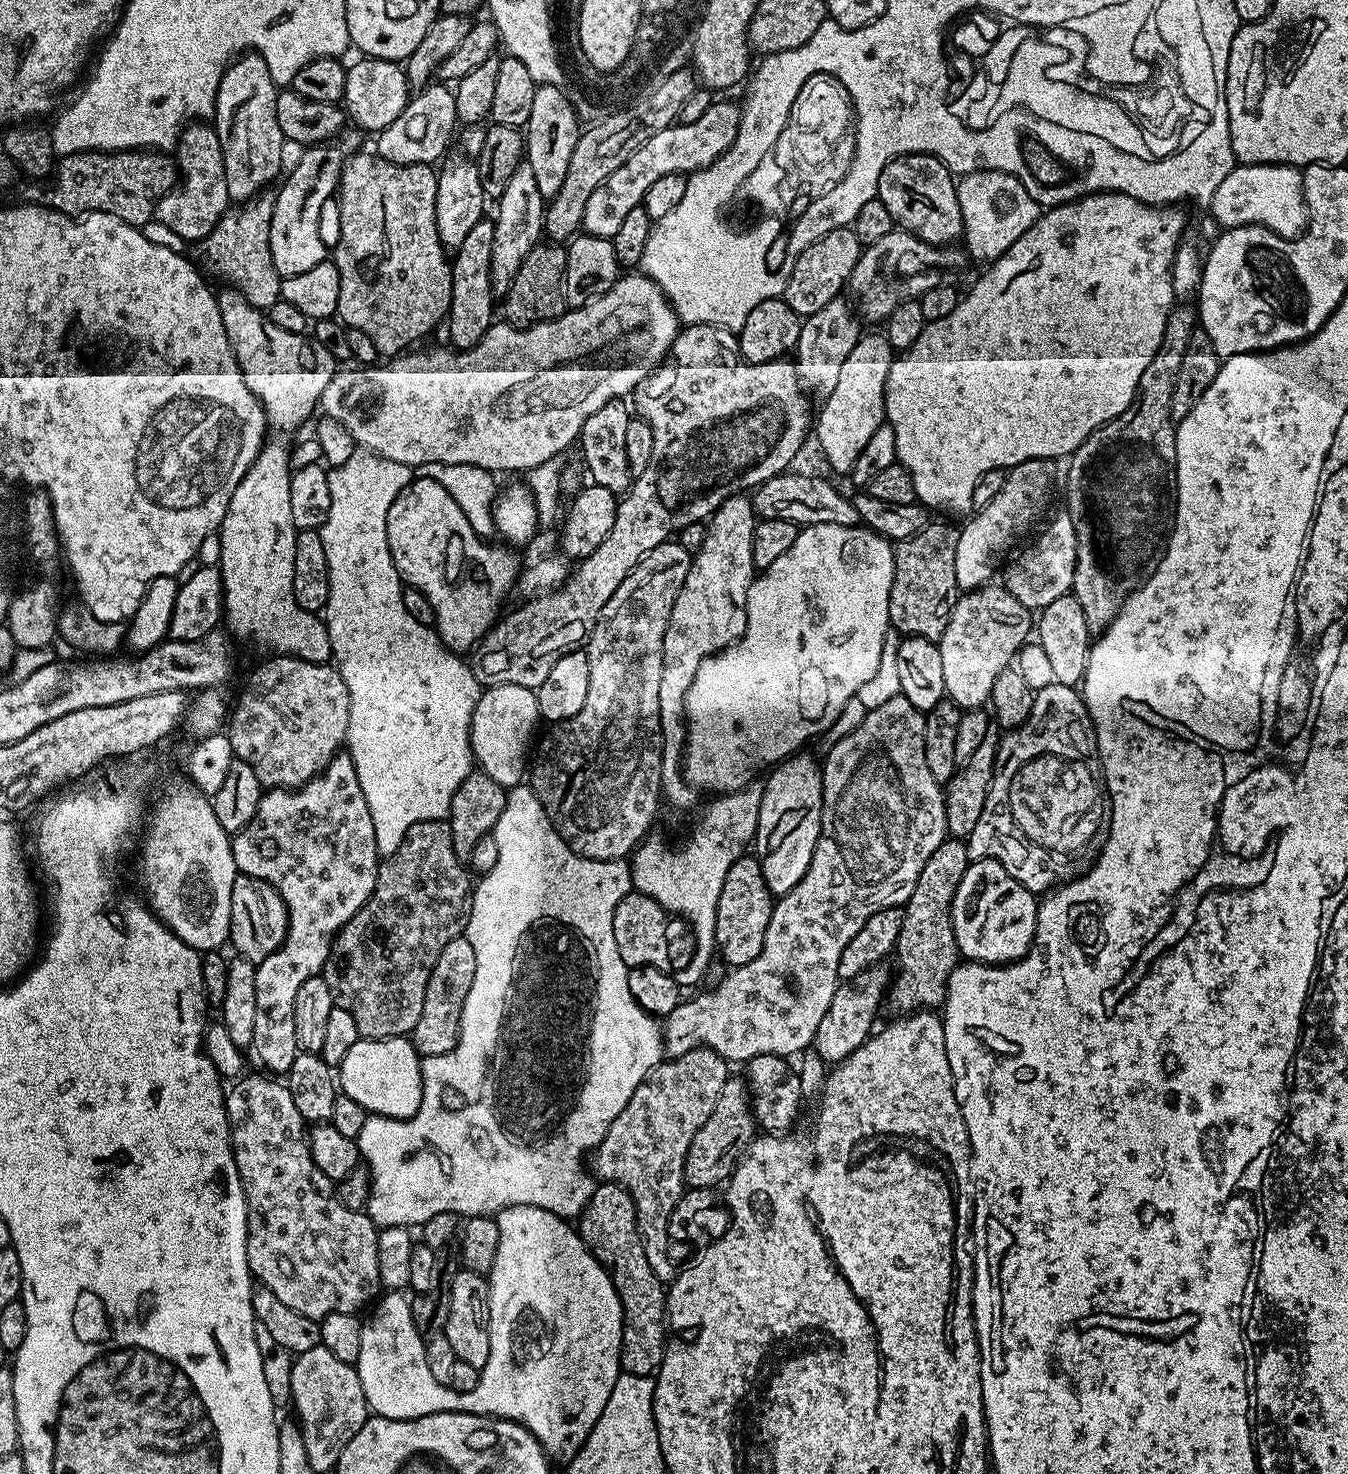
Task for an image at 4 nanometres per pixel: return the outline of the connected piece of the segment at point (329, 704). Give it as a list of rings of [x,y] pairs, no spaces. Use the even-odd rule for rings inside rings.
[[[279,654],[268,659],[272,660],[258,665],[249,674],[236,700],[236,709],[233,712],[231,709],[226,737],[232,744],[233,757],[254,766],[254,774],[258,774],[261,786],[291,790],[313,780],[345,747],[350,722],[350,694],[339,668],[331,663],[315,664],[296,656]]]

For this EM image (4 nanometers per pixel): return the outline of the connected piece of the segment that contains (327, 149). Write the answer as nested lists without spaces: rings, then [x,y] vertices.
[[[356,130],[339,133],[341,149],[336,142],[305,147],[292,173],[283,177],[284,185],[282,180],[280,193],[274,196],[274,214],[270,218],[270,254],[280,277],[302,274],[326,259],[320,215],[324,212],[324,203],[337,195],[346,154],[355,153],[361,147],[359,135]]]

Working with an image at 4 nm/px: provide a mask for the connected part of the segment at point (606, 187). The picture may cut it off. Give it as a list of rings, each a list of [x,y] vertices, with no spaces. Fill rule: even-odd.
[[[713,102],[698,122],[689,125],[677,122],[654,134],[654,138],[650,138],[641,148],[634,150],[634,154],[630,154],[630,158],[626,158],[626,162],[622,162],[622,166],[618,166],[614,174],[607,176],[602,186],[594,190],[594,194],[590,194],[590,202],[586,202],[583,231],[589,236],[610,238],[618,234],[626,214],[643,205],[646,190],[650,190],[650,185],[658,182],[658,178],[675,172],[691,174],[702,168],[709,168],[734,142],[740,125],[740,109],[739,103]]]

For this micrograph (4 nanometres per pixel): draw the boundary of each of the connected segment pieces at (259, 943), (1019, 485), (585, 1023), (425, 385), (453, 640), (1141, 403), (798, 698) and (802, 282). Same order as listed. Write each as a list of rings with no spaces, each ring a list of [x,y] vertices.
[[[237,875],[230,898],[230,944],[252,964],[261,964],[267,956],[282,946],[288,933],[288,908],[278,890],[264,880]]]
[[[1027,460],[1007,469],[1002,490],[971,517],[973,520],[968,525],[960,528],[958,554],[954,556],[957,589],[979,588],[993,579],[992,568],[1001,567],[1002,561],[1013,551],[1012,543],[1043,514],[1052,492],[1052,467],[1051,460]]]
[[[521,782],[514,788],[507,789],[508,797],[506,798],[506,807],[502,810],[502,814],[498,818],[494,835],[498,842],[498,862],[494,862],[494,870],[483,873],[479,877],[478,883],[475,885],[472,894],[472,913],[468,919],[466,935],[470,946],[474,946],[474,954],[476,955],[476,973],[474,974],[474,986],[470,986],[470,994],[466,994],[466,1006],[462,1006],[462,1022],[460,1023],[460,1037],[454,1046],[454,1050],[450,1050],[446,1054],[438,1054],[437,1056],[425,1056],[421,1059],[420,1069],[422,1070],[422,1102],[420,1109],[408,1120],[395,1120],[389,1116],[374,1116],[369,1115],[366,1126],[362,1126],[360,1135],[355,1141],[360,1148],[360,1154],[363,1163],[368,1169],[368,1173],[372,1176],[372,1189],[370,1190],[370,1198],[368,1199],[368,1207],[366,1209],[370,1219],[376,1224],[377,1229],[381,1228],[406,1228],[411,1229],[412,1224],[423,1226],[427,1220],[434,1218],[434,1214],[446,1214],[453,1212],[458,1218],[467,1218],[470,1216],[492,1216],[497,1212],[501,1212],[503,1208],[510,1206],[522,1206],[529,1204],[530,1206],[538,1206],[547,1212],[553,1212],[555,1216],[563,1216],[565,1218],[579,1217],[585,1206],[590,1202],[590,1194],[596,1189],[597,1181],[594,1179],[593,1173],[586,1167],[586,1156],[584,1160],[584,1151],[594,1150],[604,1140],[606,1130],[610,1130],[610,1126],[614,1122],[614,1118],[618,1118],[618,1114],[622,1114],[622,1110],[626,1110],[626,1106],[630,1102],[630,1098],[634,1094],[636,1087],[648,1078],[648,1075],[657,1068],[665,1059],[666,1053],[664,1050],[664,1037],[662,1028],[653,1017],[649,1016],[646,1010],[642,1010],[638,1006],[638,1002],[634,1002],[634,994],[630,994],[630,982],[628,981],[629,968],[622,962],[622,954],[618,954],[618,942],[614,942],[614,910],[618,906],[618,902],[622,902],[622,898],[626,893],[633,891],[632,887],[632,870],[627,859],[622,860],[591,860],[585,856],[578,855],[574,850],[570,850],[570,846],[556,832],[556,827],[550,822],[550,818],[546,814],[546,810],[542,806],[542,802],[536,797],[536,791],[527,783]]]
[[[624,274],[617,279],[614,287],[606,290],[606,294],[580,308],[565,311],[563,316],[558,316],[555,320],[532,324],[528,328],[518,328],[507,322],[493,323],[488,333],[473,348],[449,350],[444,347],[445,349],[440,348],[437,352],[413,351],[411,354],[401,354],[387,362],[380,362],[384,364],[378,365],[377,368],[356,368],[353,372],[337,371],[330,386],[326,386],[318,408],[321,413],[324,411],[323,415],[327,419],[341,424],[363,451],[373,452],[382,458],[390,458],[390,462],[402,462],[413,466],[422,463],[470,463],[471,466],[484,467],[495,474],[501,472],[527,474],[531,468],[542,466],[542,462],[557,459],[561,455],[559,452],[566,451],[571,444],[573,447],[579,441],[582,426],[586,426],[586,418],[590,418],[590,414],[596,413],[597,410],[602,410],[606,402],[631,397],[636,387],[644,383],[646,377],[664,363],[671,353],[672,344],[676,341],[676,335],[679,334],[681,327],[676,311],[665,298],[663,290],[650,277],[643,274]]]
[[[430,478],[412,479],[402,490],[402,494],[394,498],[390,514],[386,514],[386,538],[390,542],[390,554],[394,558],[394,566],[400,571],[401,581],[409,588],[416,588],[424,595],[426,602],[430,602],[436,619],[436,635],[449,652],[471,653],[501,615],[500,603],[508,595],[513,595],[517,587],[522,564],[516,561],[516,556],[512,553],[515,551],[508,546],[499,548],[496,544],[488,544],[492,542],[481,538],[449,491]]]
[[[1188,302],[1177,303],[1170,310],[1162,346],[1150,358],[1150,366],[1142,374],[1131,406],[1118,418],[1103,424],[1078,451],[1072,453],[1068,464],[1068,512],[1076,525],[1076,565],[1071,595],[1078,598],[1082,614],[1086,614],[1089,637],[1095,638],[1108,629],[1128,595],[1135,592],[1160,563],[1161,549],[1168,543],[1174,523],[1176,506],[1176,425],[1172,418],[1174,382],[1182,370],[1188,344],[1198,328],[1198,312]]]
[[[810,525],[801,527],[798,538],[794,538],[794,546],[786,550],[769,568],[763,569],[753,579],[746,598],[746,630],[734,644],[706,657],[702,666],[698,666],[698,674],[694,674],[694,682],[690,682],[688,692],[684,695],[684,754],[682,757],[682,775],[693,789],[701,793],[727,794],[753,783],[757,779],[759,768],[767,769],[799,753],[807,740],[827,733],[832,723],[842,714],[846,702],[856,699],[856,691],[865,685],[877,673],[882,657],[883,640],[890,631],[888,611],[890,610],[890,586],[894,578],[894,548],[883,536],[863,526],[847,528],[840,525]]]
[[[851,226],[830,230],[830,234],[822,234],[818,242],[806,246],[802,254],[794,262],[794,270],[790,270],[788,285],[784,291],[783,300],[801,318],[818,314],[831,300],[845,291],[848,279],[852,277],[854,266],[858,266],[858,258],[862,251],[860,240],[854,234]]]

